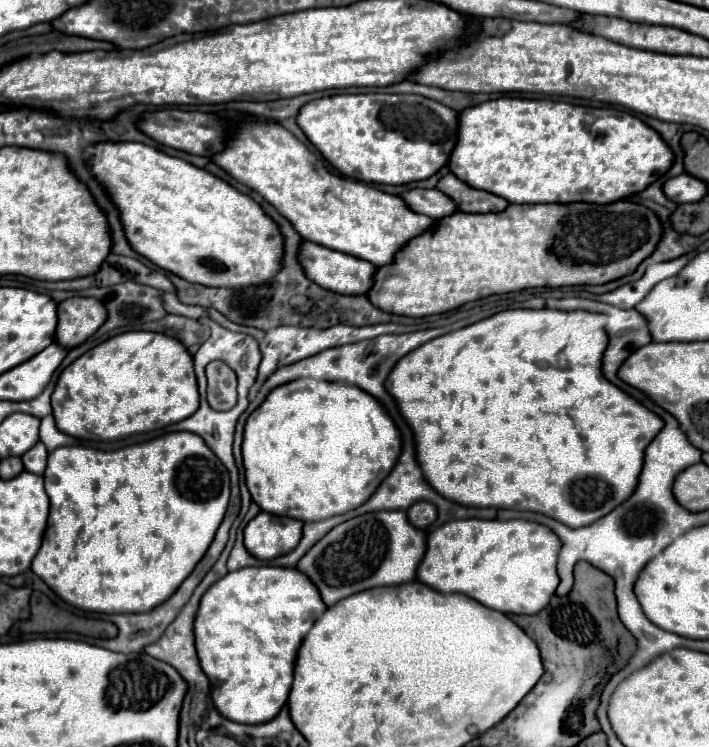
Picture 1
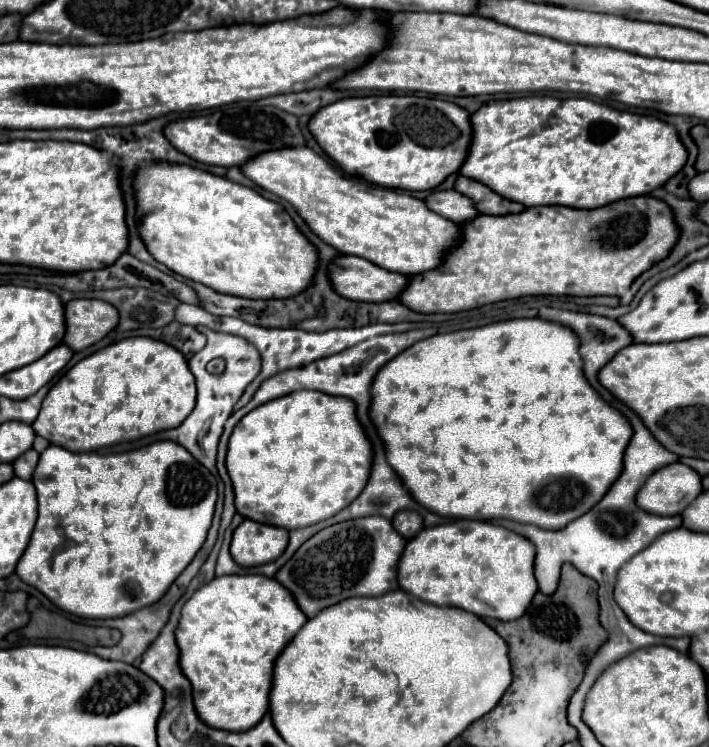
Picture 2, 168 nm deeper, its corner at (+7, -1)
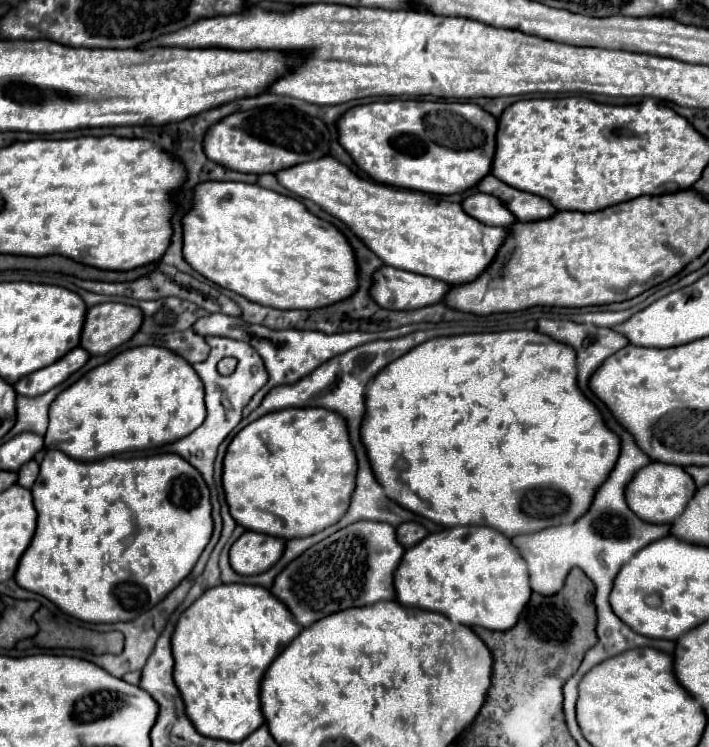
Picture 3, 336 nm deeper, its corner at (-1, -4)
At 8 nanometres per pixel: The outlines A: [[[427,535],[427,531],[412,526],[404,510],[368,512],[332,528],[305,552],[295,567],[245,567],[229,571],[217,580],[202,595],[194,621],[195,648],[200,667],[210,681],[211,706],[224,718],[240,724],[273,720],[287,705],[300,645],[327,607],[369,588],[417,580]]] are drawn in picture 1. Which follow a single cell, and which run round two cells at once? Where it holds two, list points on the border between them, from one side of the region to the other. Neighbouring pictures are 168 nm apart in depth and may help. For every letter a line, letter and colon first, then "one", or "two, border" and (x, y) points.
A: two, border (294, 567), (312, 582), (327, 606)

